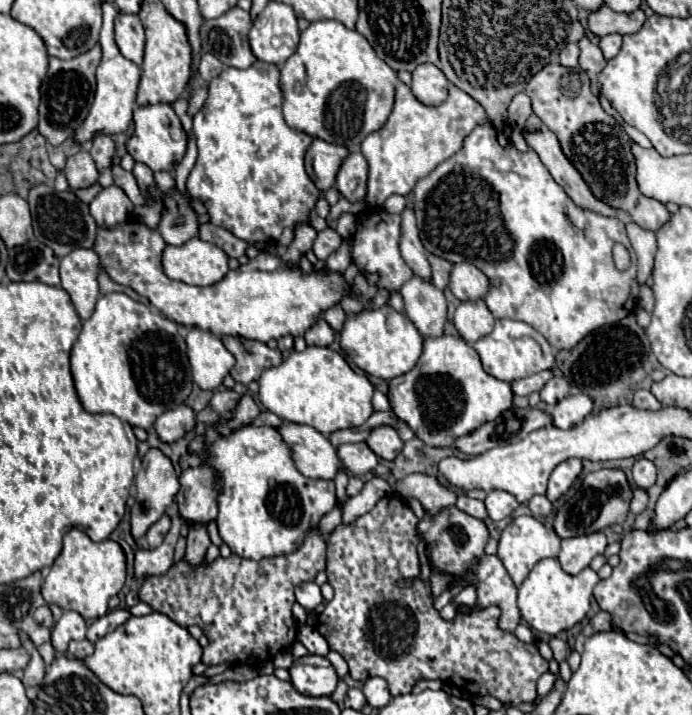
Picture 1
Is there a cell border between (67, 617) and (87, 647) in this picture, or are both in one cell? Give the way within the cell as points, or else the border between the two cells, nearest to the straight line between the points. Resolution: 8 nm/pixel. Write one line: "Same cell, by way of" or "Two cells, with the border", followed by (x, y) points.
Two cells, with the border (67, 654), (69, 643), (72, 640), (83, 640), (85, 637)

